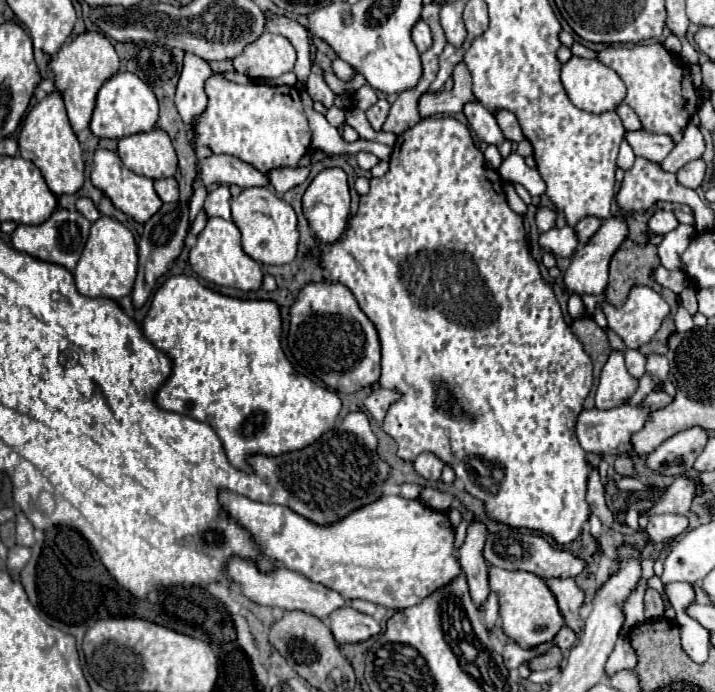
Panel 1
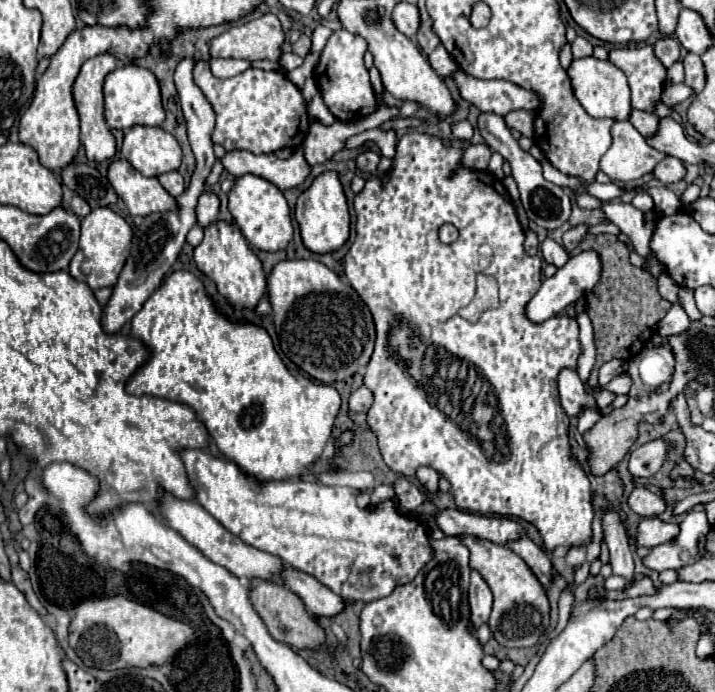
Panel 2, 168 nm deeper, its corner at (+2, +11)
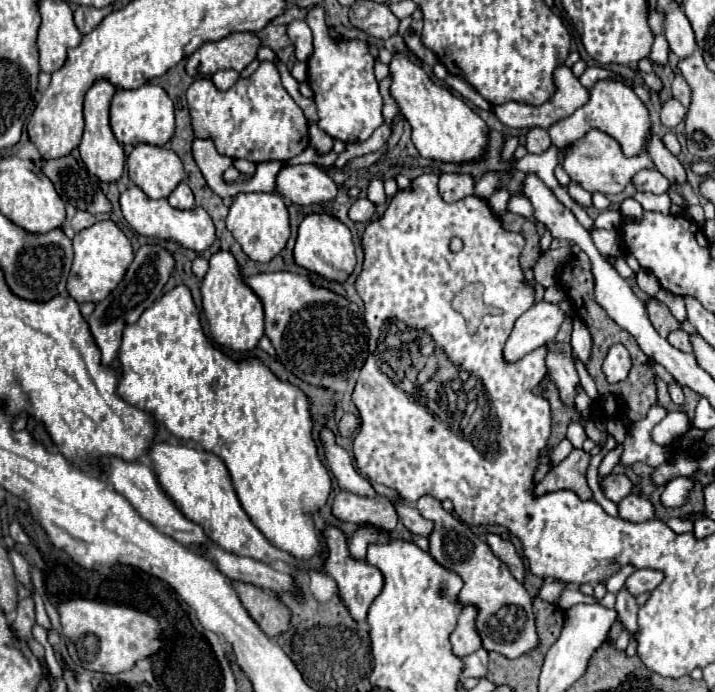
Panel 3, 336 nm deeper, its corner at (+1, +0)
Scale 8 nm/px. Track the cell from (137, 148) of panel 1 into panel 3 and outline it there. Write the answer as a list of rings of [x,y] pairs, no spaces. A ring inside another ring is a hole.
[[[137,144],[127,158],[129,178],[149,198],[167,198],[183,180],[183,164],[179,156],[165,146]]]

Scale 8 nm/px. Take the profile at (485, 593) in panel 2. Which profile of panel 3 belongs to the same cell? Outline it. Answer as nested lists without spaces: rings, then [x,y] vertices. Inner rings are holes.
[[[465,608],[459,616],[457,628],[451,634],[451,650],[455,656],[465,658],[481,648],[479,634],[475,632],[475,608]]]

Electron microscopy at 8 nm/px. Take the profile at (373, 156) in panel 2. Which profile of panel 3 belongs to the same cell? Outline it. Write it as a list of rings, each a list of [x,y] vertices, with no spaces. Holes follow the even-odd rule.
[[[379,178],[371,180],[371,184],[369,184],[369,188],[367,188],[367,194],[369,194],[369,200],[371,200],[373,204],[385,204],[385,202],[387,202],[387,196],[385,196],[385,192],[383,192],[383,182],[381,182]]]

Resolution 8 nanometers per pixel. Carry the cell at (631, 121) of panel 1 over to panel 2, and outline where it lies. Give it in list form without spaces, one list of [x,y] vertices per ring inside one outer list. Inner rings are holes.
[[[632,109],[630,111],[630,117],[628,121],[634,125],[634,129],[638,133],[642,133],[644,137],[650,137],[658,131],[658,121],[660,117],[656,113],[646,113],[646,111],[638,111],[638,109]]]

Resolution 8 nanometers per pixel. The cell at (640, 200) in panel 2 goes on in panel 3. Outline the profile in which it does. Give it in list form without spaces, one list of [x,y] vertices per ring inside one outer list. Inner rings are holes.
[[[625,198],[625,200],[621,202],[619,212],[621,212],[623,220],[639,220],[639,216],[643,214],[643,208],[641,208],[641,204],[639,204],[637,200]]]

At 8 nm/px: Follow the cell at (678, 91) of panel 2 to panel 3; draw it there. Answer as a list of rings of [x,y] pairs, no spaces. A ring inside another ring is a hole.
[[[671,98],[669,102],[663,104],[661,108],[661,122],[667,126],[667,128],[675,128],[683,118],[685,118],[685,108],[683,104],[679,104],[679,100]]]

